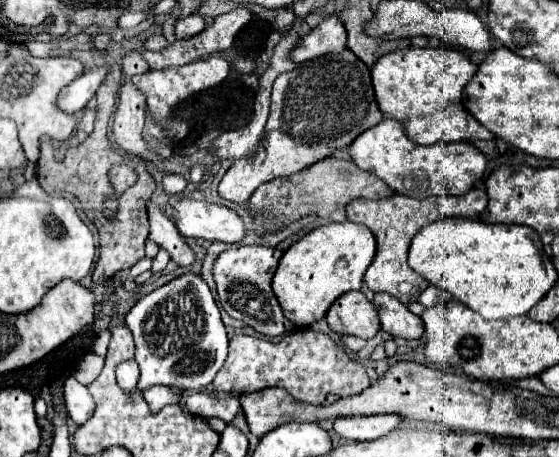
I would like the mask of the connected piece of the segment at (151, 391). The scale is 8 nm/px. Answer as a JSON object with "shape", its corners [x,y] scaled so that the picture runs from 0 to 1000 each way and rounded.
{"shape":[[[272,845],[265,853],[254,858],[254,871],[265,880],[268,888],[268,906],[279,906],[286,902],[297,884],[311,884],[311,880],[322,880],[329,867],[326,862],[311,862],[304,849],[297,845]]]}

